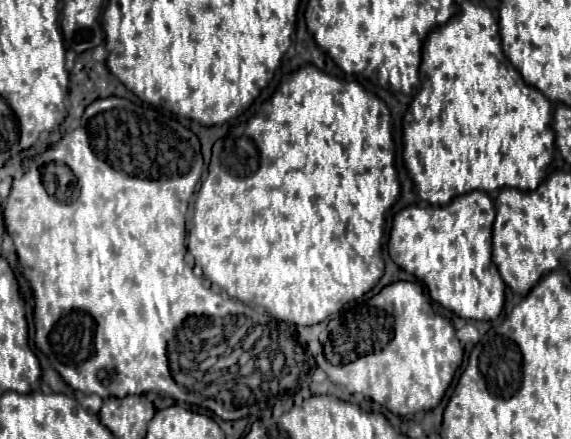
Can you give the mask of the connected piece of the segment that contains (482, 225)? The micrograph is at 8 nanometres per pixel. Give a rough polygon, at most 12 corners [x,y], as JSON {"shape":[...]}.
{"shape":[[469,192],[395,214],[389,256],[443,308],[495,320],[495,204]]}

